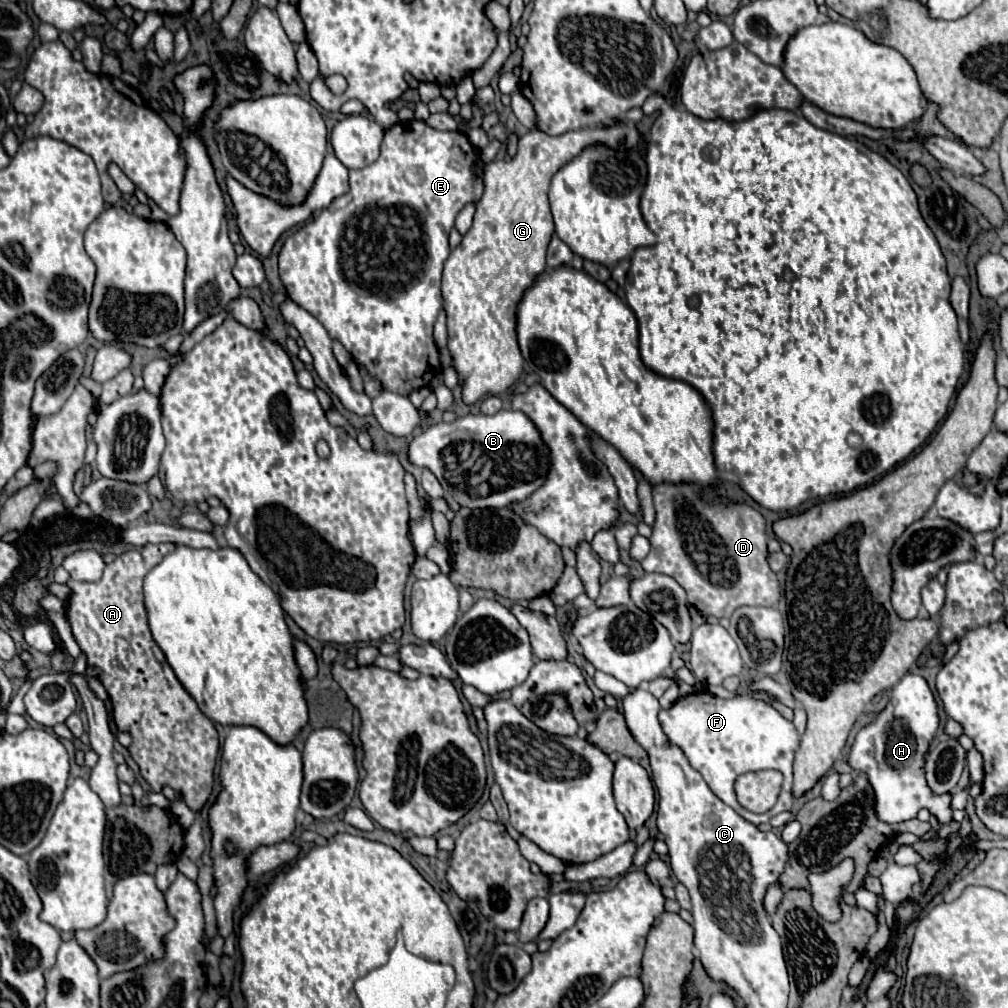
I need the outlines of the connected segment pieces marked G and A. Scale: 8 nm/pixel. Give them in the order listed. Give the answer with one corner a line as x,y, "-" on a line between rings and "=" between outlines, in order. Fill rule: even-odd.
618,123
608,129
594,125
578,131
568,131
558,137
534,129
518,139
518,153
512,161
494,159
486,165
484,195
476,205
474,223
462,237
462,243
451,251
442,273
442,303
446,311
448,349
452,353
452,365
458,373
462,401
466,405
472,405
484,395
504,393
522,375
522,355
516,341
516,305
522,299
524,289
528,289
534,283
536,275
546,269
546,245
550,243
550,233
554,233
554,221
548,205
548,187
552,175
566,161
570,161
570,157
576,157
586,145
606,143
614,147
634,147
638,139
640,133
632,123
=
126,551
118,555
110,565
106,565
104,575
98,583
68,579
66,585
72,589
72,595
66,601
66,619
72,627
76,643
86,655
86,665
100,669
98,679
110,695
116,727
132,735
128,753
140,767
140,775
146,779
154,793
162,793
164,787
172,787
182,795
182,799
194,813
200,813
214,787
218,731
214,729
214,723
198,709
196,701
184,689
184,685
176,679
162,649
152,639
146,609
142,603
142,579
146,577
146,573
148,565
144,557
138,551

